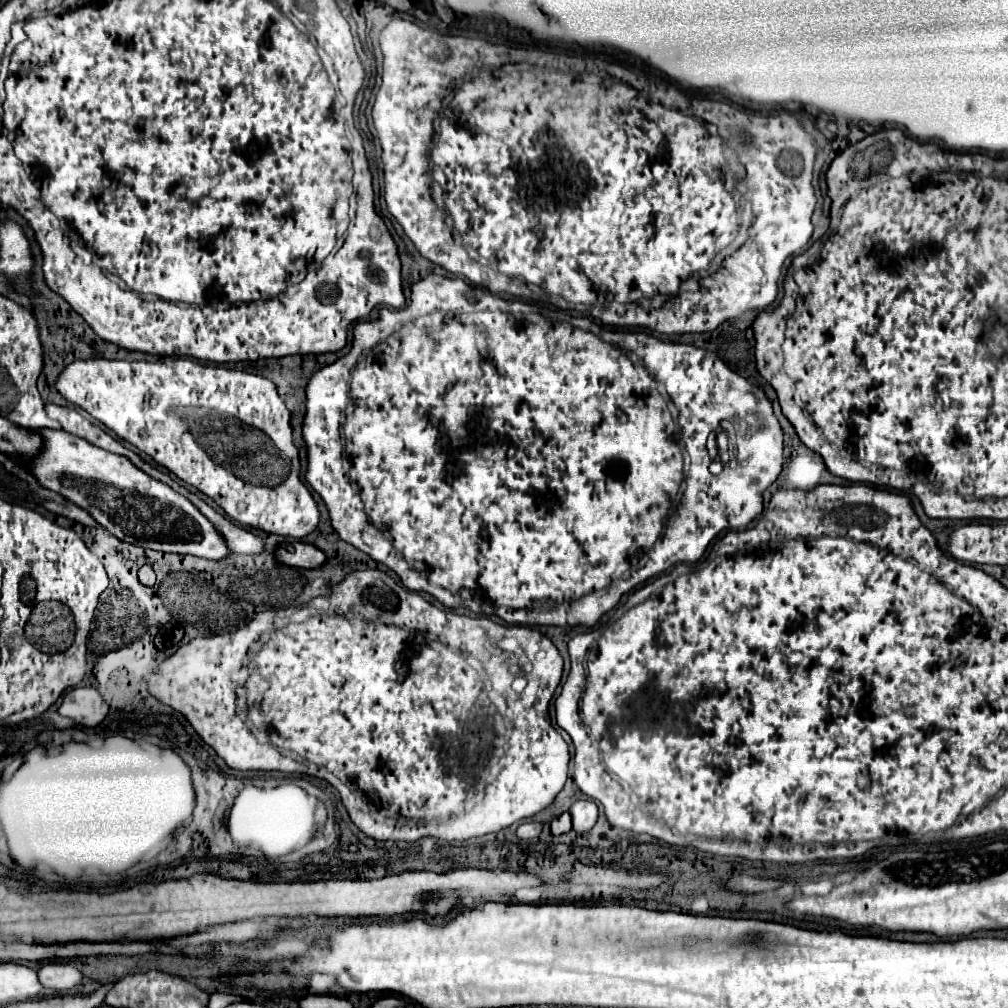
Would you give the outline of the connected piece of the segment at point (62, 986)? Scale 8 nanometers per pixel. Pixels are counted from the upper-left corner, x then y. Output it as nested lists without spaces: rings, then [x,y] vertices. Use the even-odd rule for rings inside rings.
[[[45,964],[39,968],[37,976],[45,988],[51,988],[57,992],[67,992],[79,986],[83,980],[83,974],[71,964]]]

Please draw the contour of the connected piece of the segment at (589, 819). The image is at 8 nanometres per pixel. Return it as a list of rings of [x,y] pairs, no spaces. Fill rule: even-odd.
[[[579,800],[569,810],[573,818],[573,830],[575,832],[587,832],[597,822],[597,804],[591,800]]]

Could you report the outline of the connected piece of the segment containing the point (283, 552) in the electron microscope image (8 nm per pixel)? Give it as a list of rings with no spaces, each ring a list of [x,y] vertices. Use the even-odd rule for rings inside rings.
[[[299,540],[283,542],[281,548],[275,552],[275,556],[279,562],[295,568],[321,568],[327,564],[327,556],[319,548]]]

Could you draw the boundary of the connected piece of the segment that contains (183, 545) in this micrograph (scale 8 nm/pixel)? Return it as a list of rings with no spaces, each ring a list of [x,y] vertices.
[[[39,430],[39,432],[43,432],[43,438],[45,438],[45,446],[39,458],[35,458],[29,464],[25,464],[19,458],[13,458],[13,460],[19,462],[21,466],[27,466],[27,470],[39,478],[41,486],[55,490],[63,494],[65,498],[69,498],[71,502],[75,502],[77,506],[89,510],[91,516],[119,540],[141,546],[141,548],[151,548],[159,552],[175,552],[175,554],[191,554],[191,556],[199,556],[207,560],[223,560],[233,554],[225,538],[185,496],[175,492],[171,486],[147,476],[129,458],[111,454],[99,446],[89,444],[87,440],[75,434],[67,434],[65,430]]]

